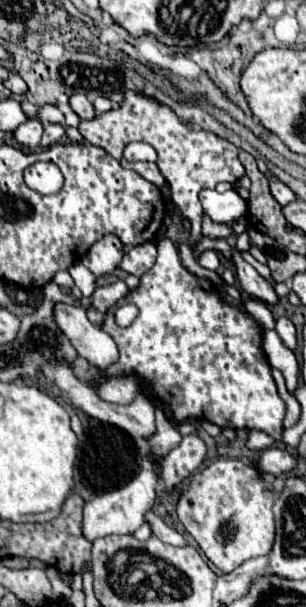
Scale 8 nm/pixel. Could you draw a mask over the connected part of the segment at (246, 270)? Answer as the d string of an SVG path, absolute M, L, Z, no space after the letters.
M232 248L232 266L234 266L236 276L238 276L238 280L240 280L240 286L242 286L242 290L244 290L246 294L250 294L250 296L256 298L256 300L264 300L264 302L268 302L268 304L278 302L278 296L276 296L272 284L270 284L268 280L264 280L264 278L254 270L254 266L250 266L250 264L242 258L242 254L240 254L238 248Z

